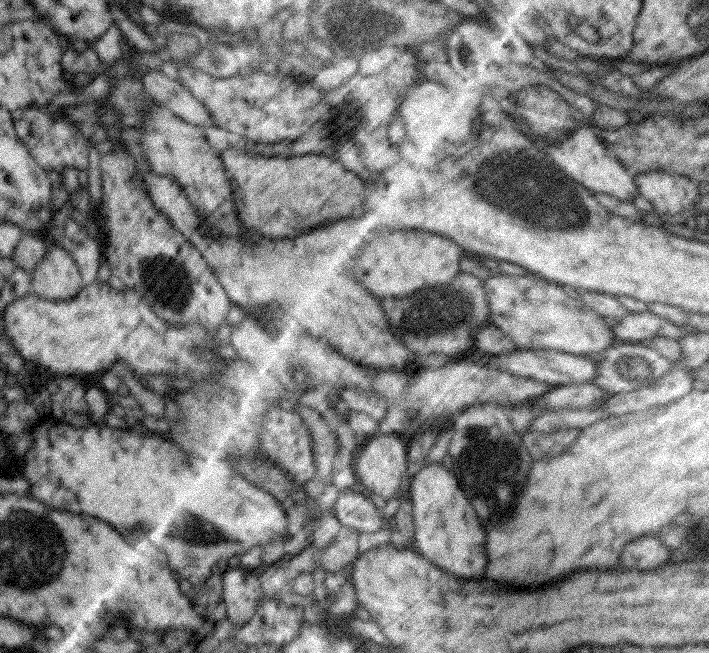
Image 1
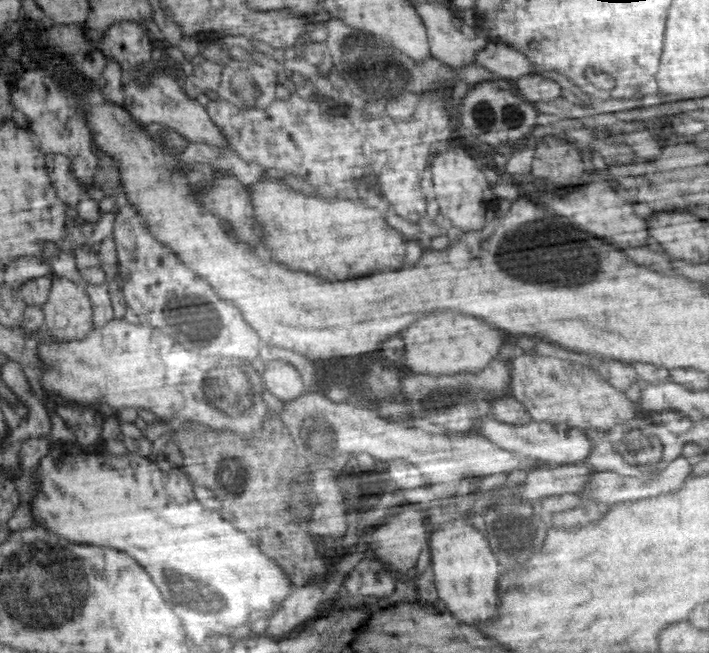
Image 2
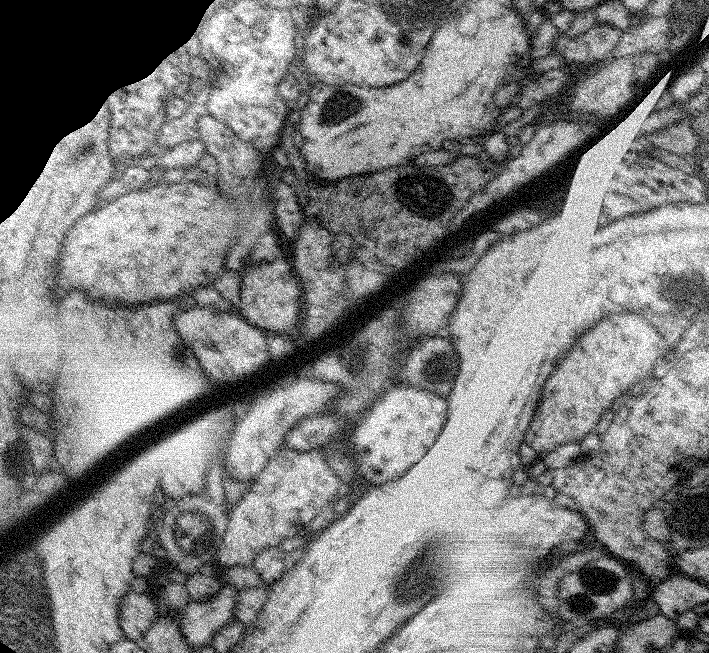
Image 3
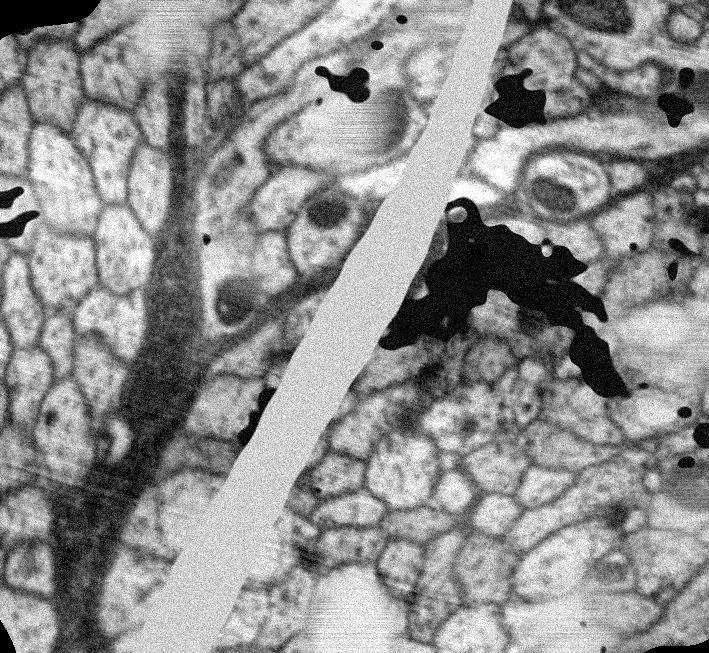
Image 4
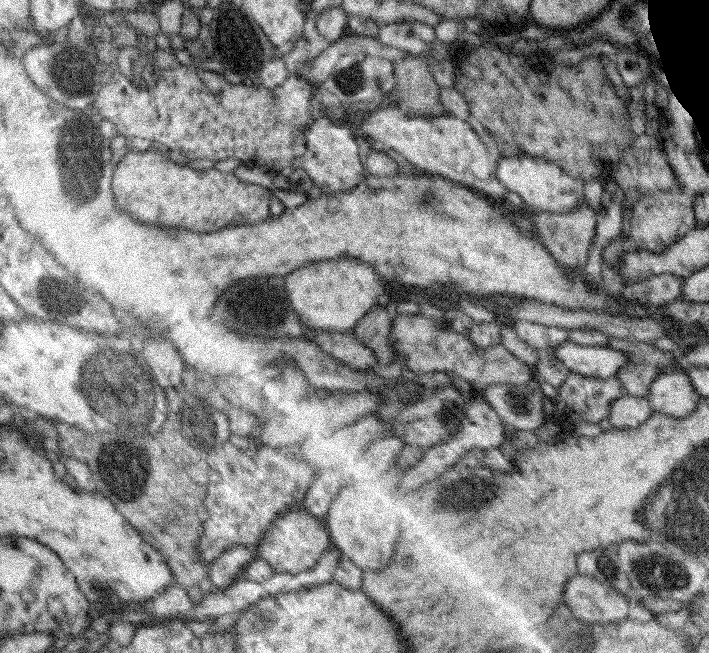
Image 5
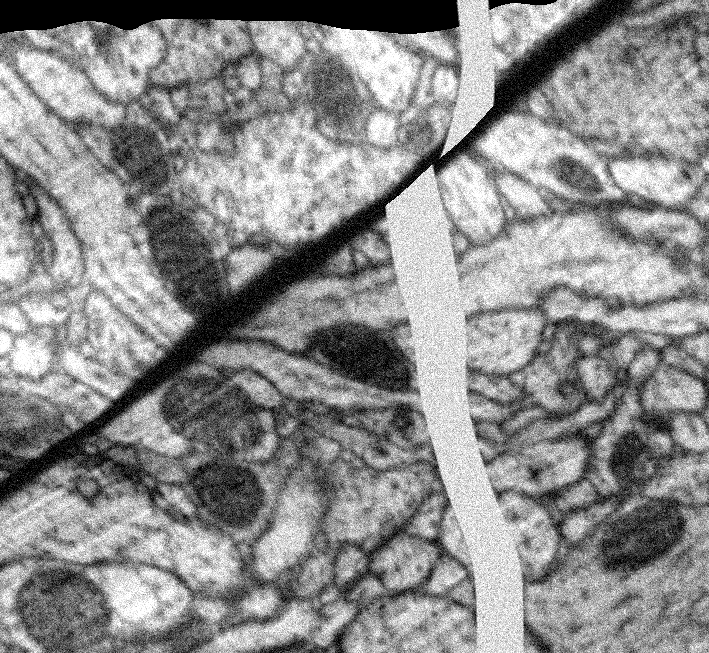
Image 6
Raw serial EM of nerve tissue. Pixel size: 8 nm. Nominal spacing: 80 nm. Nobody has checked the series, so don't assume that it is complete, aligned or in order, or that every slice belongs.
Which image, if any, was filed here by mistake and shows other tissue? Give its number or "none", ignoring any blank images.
4

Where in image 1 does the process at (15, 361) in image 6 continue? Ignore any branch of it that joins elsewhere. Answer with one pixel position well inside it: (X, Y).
(57, 276)

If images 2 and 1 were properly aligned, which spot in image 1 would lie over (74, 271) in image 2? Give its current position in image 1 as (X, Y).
(57, 228)

